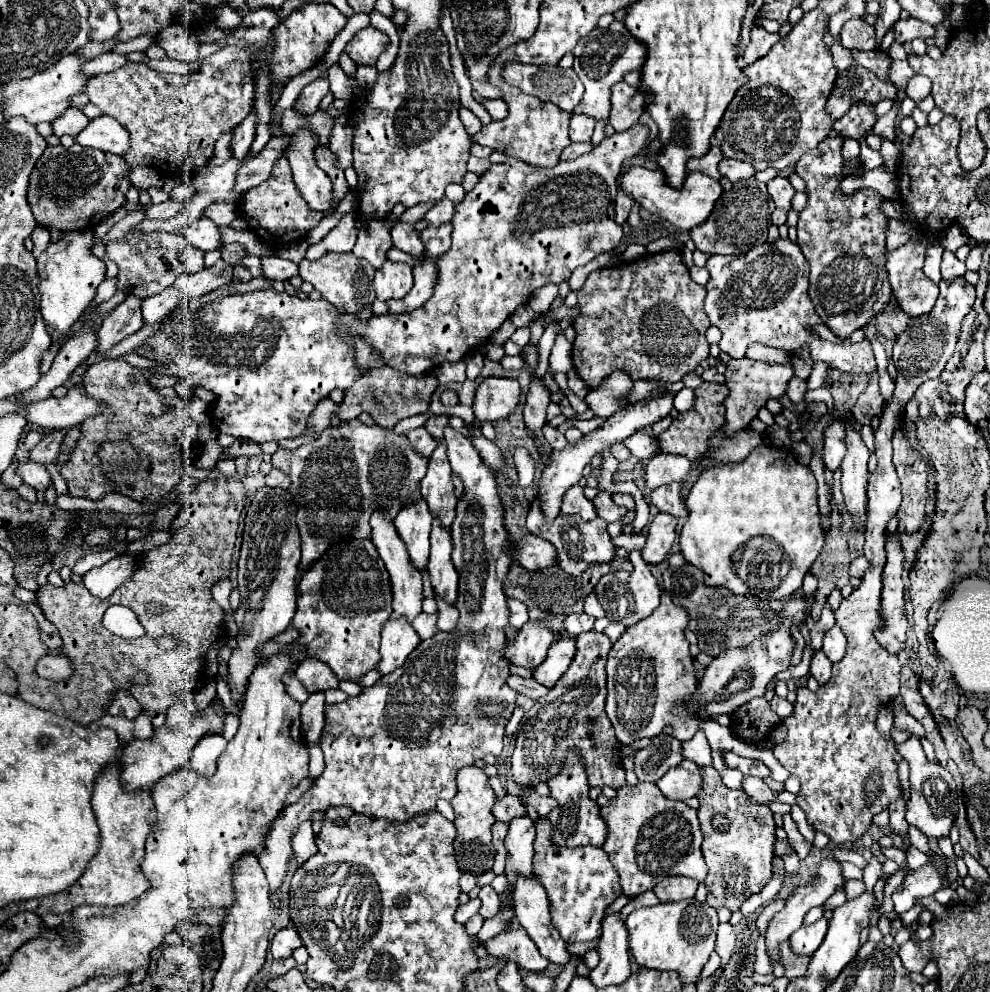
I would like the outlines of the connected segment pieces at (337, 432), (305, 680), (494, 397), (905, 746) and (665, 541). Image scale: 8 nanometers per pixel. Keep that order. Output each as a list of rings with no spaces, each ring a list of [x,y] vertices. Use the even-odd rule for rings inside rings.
[[[352,419],[352,421],[342,423],[340,427],[326,429],[316,439],[316,443],[302,445],[292,451],[278,449],[272,455],[272,465],[276,469],[284,469],[292,479],[290,493],[300,511],[296,513],[296,523],[302,537],[302,569],[308,569],[312,559],[316,561],[316,557],[320,557],[320,553],[324,553],[324,549],[328,549],[328,545],[332,545],[334,541],[344,539],[344,537],[352,537],[352,539],[370,537],[368,517],[372,515],[372,509],[382,507],[394,517],[400,505],[404,505],[404,501],[416,501],[416,497],[420,495],[418,483],[426,473],[428,459],[414,453],[414,449],[408,445],[408,439],[404,435],[396,435],[376,425],[368,427],[360,423],[358,419]],[[344,507],[352,509],[352,513],[340,513],[340,509]]]
[[[310,657],[298,665],[296,679],[306,687],[308,693],[328,691],[338,687],[338,677],[322,661],[316,661]]]
[[[500,377],[484,379],[478,385],[474,401],[476,421],[492,423],[508,417],[518,405],[518,397],[520,397],[520,385],[516,379],[500,379]]]
[[[910,737],[896,745],[900,755],[910,763],[910,803],[906,807],[906,821],[916,825],[928,837],[946,837],[954,825],[958,811],[958,789],[948,769],[936,761],[928,761],[918,737]]]
[[[658,513],[648,527],[646,547],[642,551],[642,559],[646,563],[660,563],[668,557],[668,551],[676,539],[676,523],[678,519],[666,513]]]

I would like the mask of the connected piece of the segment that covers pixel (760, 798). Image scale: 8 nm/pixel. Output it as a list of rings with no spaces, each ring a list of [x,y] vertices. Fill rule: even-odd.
[[[752,775],[744,777],[742,789],[744,789],[754,801],[758,801],[758,803],[768,803],[768,801],[774,801],[774,799],[776,799],[774,793],[770,791],[770,787],[768,787],[760,777],[752,777]]]

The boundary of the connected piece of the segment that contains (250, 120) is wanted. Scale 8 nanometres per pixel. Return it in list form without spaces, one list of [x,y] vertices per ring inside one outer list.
[[[250,111],[248,117],[232,133],[230,145],[232,145],[232,153],[234,153],[236,159],[244,159],[246,157],[254,137],[256,137],[256,113]]]

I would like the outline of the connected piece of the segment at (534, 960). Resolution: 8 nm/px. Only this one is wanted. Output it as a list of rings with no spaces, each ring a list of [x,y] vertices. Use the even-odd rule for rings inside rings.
[[[522,927],[508,929],[492,937],[490,941],[486,941],[486,951],[504,963],[512,961],[518,967],[536,973],[544,971],[550,963],[546,957],[540,955],[536,945],[532,945],[532,939],[528,937],[528,933],[524,933]]]

